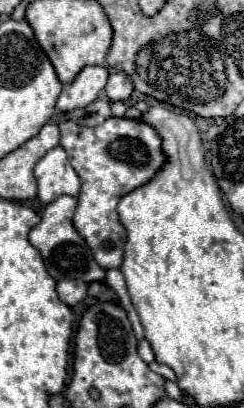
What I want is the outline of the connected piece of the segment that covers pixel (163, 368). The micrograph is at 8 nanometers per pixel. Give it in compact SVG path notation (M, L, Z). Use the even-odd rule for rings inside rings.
M153 361L152 363L149 364L149 368L150 368L150 370L159 374L166 380L170 380L173 382L177 381L177 377L176 377L174 371L170 367L167 367L166 365L159 364L156 361Z

